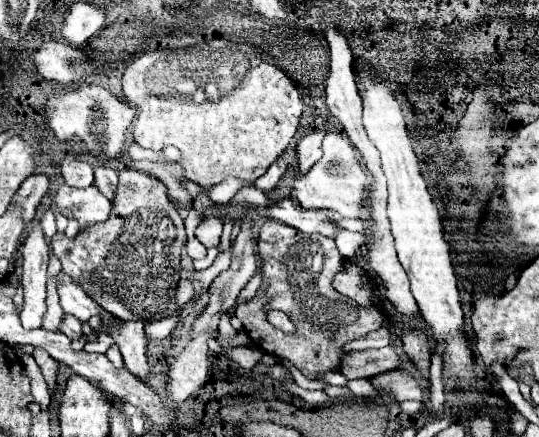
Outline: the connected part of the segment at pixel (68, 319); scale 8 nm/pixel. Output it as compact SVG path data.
M62 314L62 322L60 322L60 330L68 336L68 338L80 338L82 336L82 324L76 316L72 314Z

